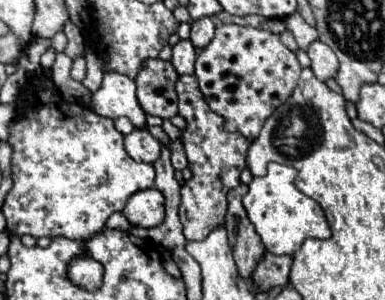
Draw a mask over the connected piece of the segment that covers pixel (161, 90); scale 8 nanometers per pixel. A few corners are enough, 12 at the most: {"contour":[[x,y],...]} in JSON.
{"contour":[[147,60],[135,80],[141,108],[151,116],[177,114],[171,62]]}

